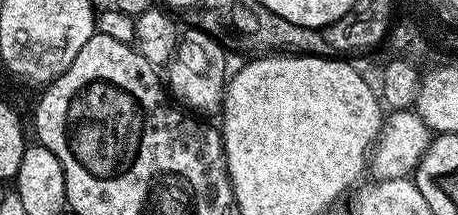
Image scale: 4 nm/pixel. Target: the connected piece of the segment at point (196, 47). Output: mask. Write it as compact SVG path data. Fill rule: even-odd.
M188 26L186 30L180 34L179 44L175 47L174 56L169 64L171 72L165 75L166 82L173 95L175 90L174 98L184 108L192 112L204 111L207 115L218 116L223 106L223 93L229 82L229 70L227 71L229 52L209 33L198 31L193 26Z

